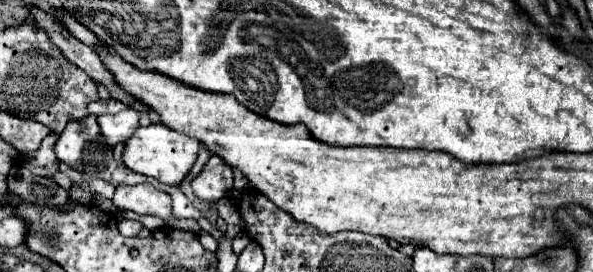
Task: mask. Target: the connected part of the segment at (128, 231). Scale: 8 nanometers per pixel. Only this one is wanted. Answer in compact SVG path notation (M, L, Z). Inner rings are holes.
M125 219L125 221L119 223L119 231L121 231L123 237L135 237L141 229L143 229L143 227L141 227L137 221L129 221L129 219Z

